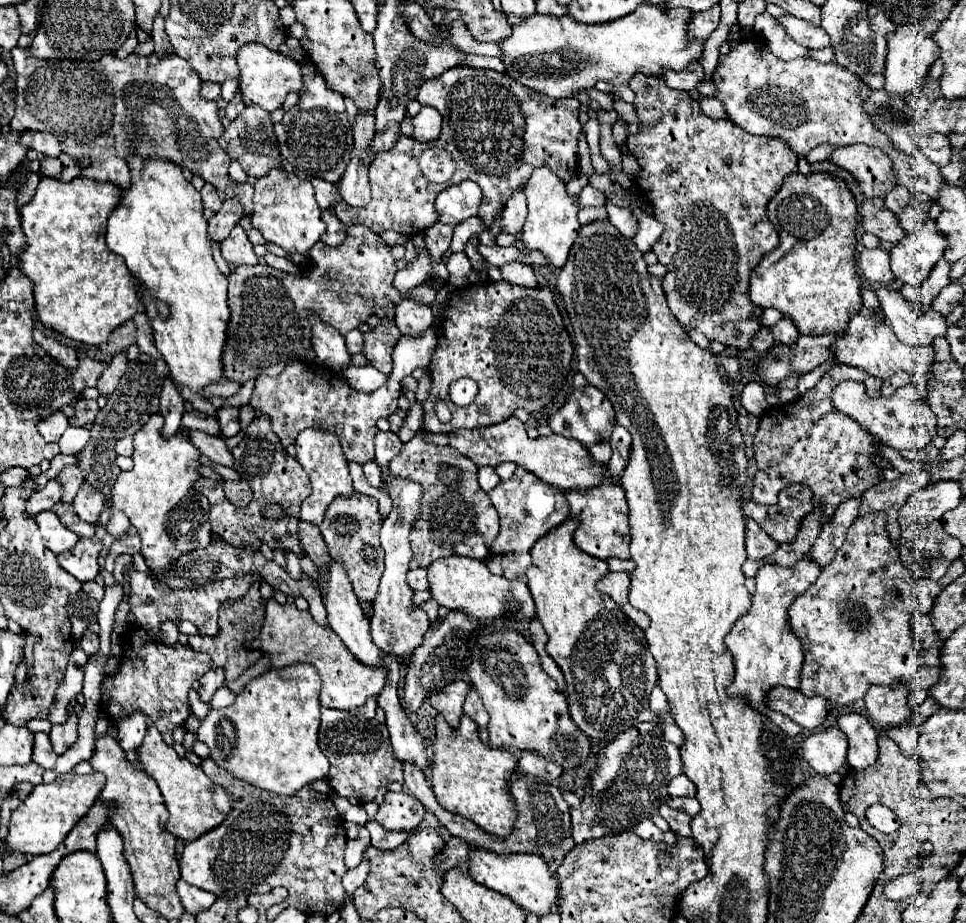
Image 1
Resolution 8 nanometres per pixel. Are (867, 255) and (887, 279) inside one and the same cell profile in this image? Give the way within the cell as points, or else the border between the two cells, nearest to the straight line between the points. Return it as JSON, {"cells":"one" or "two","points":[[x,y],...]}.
{"cells":"one","points":[[887,276]]}

